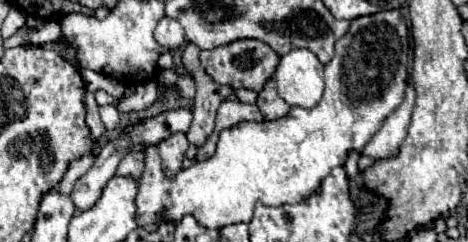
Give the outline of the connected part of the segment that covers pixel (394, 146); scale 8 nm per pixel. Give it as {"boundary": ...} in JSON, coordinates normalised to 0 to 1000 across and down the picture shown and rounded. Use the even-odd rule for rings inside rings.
{"boundary":[[[870,351],[861,426],[823,492],[814,533],[801,550],[801,566],[776,616],[776,640],[788,640],[793,657],[827,657],[835,640],[848,640],[853,599],[861,591],[861,574],[870,558],[882,434],[887,434],[887,368],[882,368],[882,351]]]}

